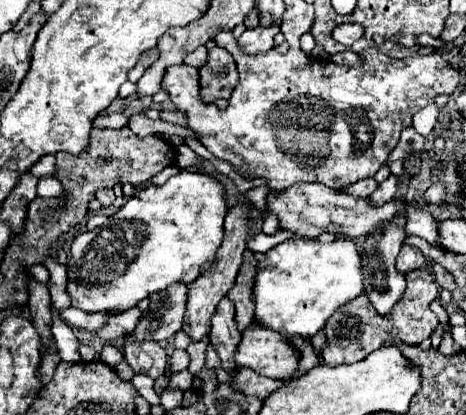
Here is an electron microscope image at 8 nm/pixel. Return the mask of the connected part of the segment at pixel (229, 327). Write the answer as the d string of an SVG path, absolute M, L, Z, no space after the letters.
M223 298L223 302L219 302L219 306L211 318L211 324L213 324L211 334L209 334L211 346L217 350L221 362L223 362L223 368L227 372L233 372L233 368L235 368L233 354L241 340L241 334L235 326L235 306L233 306L231 298Z

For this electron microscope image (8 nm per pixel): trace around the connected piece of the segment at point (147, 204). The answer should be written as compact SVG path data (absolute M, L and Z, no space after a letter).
M181 170L177 176L171 176L163 186L155 186L155 184L149 184L145 188L141 188L125 206L121 206L115 214L109 216L107 224L105 226L99 226L91 232L83 232L79 234L73 244L71 244L71 260L67 262L67 274L69 274L69 286L67 286L67 292L71 294L71 306L75 308L81 308L85 312L99 312L99 310L111 310L115 308L117 312L125 312L127 308L133 308L139 300L147 298L151 292L157 292L157 290L163 290L167 288L169 284L181 280L181 282L193 282L201 268L207 266L207 262L211 258L215 258L215 250L219 248L221 240L223 240L223 220L225 220L225 214L227 214L227 190L225 190L225 184L219 182L215 176L207 174L207 172L189 172L189 170Z

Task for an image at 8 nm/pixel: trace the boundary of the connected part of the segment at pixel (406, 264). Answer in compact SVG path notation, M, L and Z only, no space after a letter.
M403 244L399 256L397 256L397 268L407 274L411 270L417 270L417 268L423 268L425 266L425 256L419 254L419 250L415 250L413 246L409 244Z

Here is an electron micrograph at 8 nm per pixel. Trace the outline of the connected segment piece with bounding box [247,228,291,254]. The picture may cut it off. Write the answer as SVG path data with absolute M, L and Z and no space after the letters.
M279 228L277 230L277 234L263 234L263 232L259 232L259 234L255 234L255 236L251 236L249 238L249 242L247 242L247 248L251 248L251 250L255 250L257 254L265 254L267 250L271 250L273 246L277 246L277 244L281 244L281 242L285 242L285 240L289 240L291 238L291 234L289 234L289 230L283 230L283 228Z

